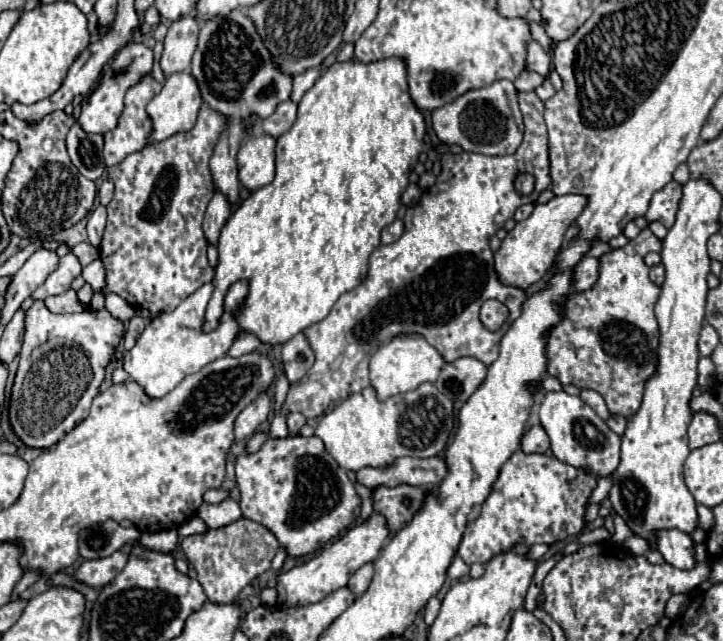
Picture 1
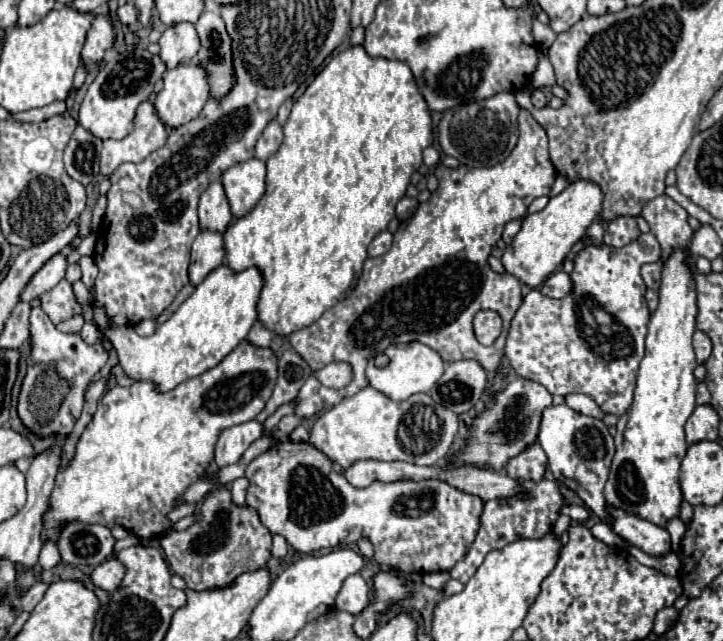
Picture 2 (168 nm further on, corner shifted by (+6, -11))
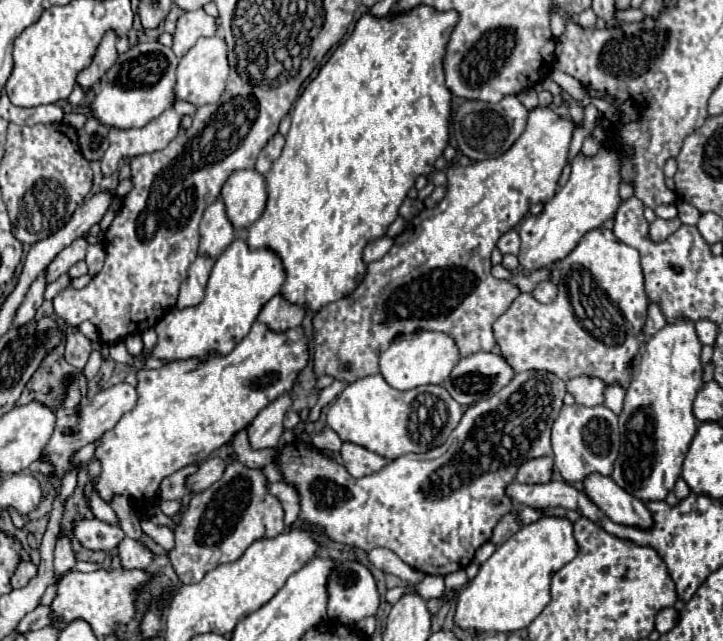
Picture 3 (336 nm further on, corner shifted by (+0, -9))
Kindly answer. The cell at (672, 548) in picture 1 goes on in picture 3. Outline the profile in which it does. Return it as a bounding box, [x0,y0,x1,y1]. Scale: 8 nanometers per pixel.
[585,474,651,526]

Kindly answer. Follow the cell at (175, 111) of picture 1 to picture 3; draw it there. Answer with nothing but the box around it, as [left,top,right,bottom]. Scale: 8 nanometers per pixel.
[173,36,229,108]

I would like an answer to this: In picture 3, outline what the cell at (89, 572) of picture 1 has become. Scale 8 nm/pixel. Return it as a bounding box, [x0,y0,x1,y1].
[119,538,153,570]

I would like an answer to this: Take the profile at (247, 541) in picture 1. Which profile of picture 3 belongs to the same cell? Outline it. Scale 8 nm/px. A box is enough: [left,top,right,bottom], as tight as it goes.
[169,462,283,584]

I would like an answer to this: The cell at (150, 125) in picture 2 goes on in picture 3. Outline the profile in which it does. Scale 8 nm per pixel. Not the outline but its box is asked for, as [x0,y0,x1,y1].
[101,100,195,176]

